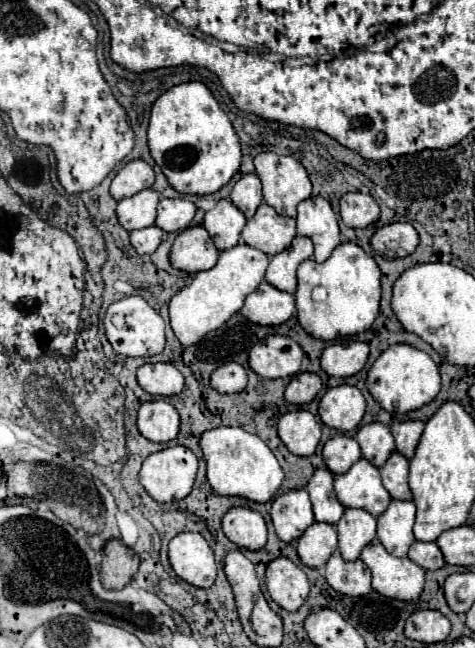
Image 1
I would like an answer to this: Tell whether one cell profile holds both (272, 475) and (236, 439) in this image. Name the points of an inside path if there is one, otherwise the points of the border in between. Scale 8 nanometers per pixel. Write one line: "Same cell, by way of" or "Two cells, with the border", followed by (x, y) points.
Same cell, by way of (259, 452)

